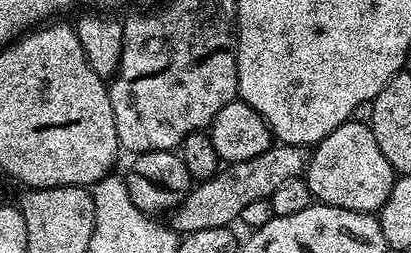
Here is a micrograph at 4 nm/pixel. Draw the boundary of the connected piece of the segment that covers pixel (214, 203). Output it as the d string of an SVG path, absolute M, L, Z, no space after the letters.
M275 142L268 149L264 149L260 157L223 166L210 179L201 180L197 185L191 186L190 192L182 198L181 205L172 212L172 227L178 233L230 227L233 219L235 222L250 202L269 200L280 185L303 178L307 162L307 148Z

